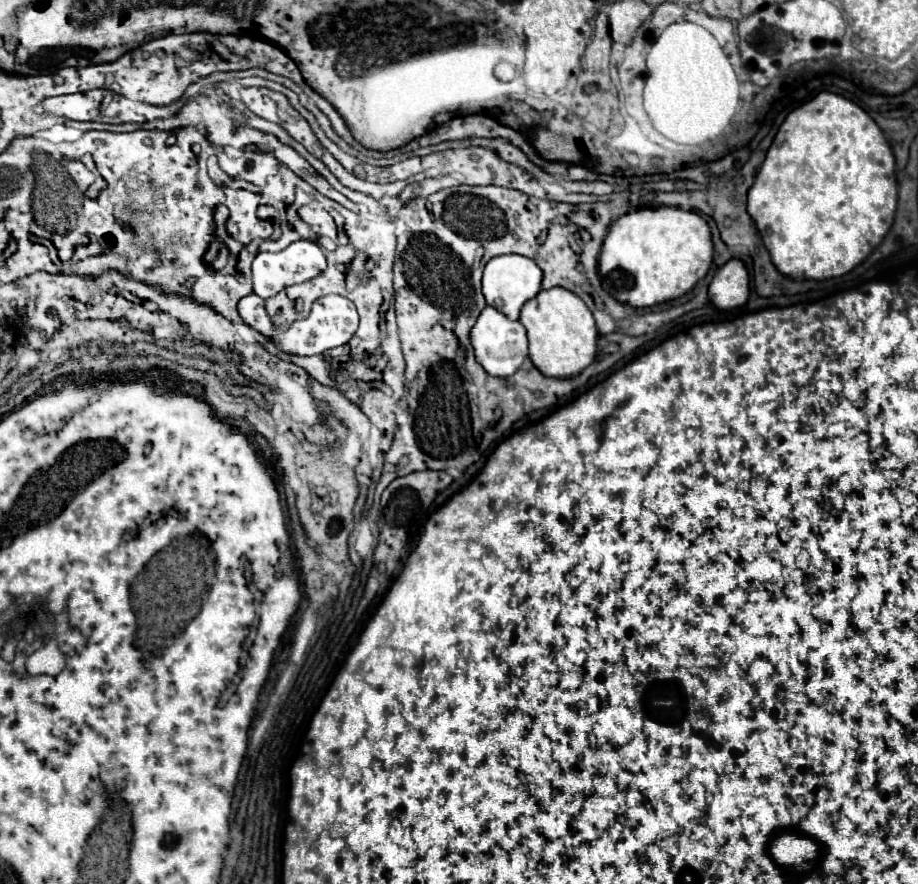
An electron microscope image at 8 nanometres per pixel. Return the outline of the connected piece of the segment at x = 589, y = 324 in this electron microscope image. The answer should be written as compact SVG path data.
M563 288L541 290L533 300L521 308L519 322L527 330L529 338L529 360L533 366L549 378L573 378L583 372L597 354L599 332L595 318L579 296Z

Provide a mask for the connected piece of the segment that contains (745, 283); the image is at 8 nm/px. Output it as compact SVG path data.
M737 258L729 260L717 270L709 284L709 300L719 310L735 310L749 298L749 274L745 264Z

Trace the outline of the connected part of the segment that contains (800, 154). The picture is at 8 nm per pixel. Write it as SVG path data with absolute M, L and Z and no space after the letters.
M821 92L787 114L747 204L773 266L795 280L827 280L851 272L881 244L895 208L895 158L883 132L861 106L833 92Z

